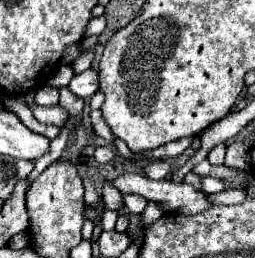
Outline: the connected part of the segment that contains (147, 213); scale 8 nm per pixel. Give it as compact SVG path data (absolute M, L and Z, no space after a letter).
M148 202L146 210L142 212L142 220L144 220L144 226L150 226L152 222L156 222L160 216L164 214L162 206L158 202Z

